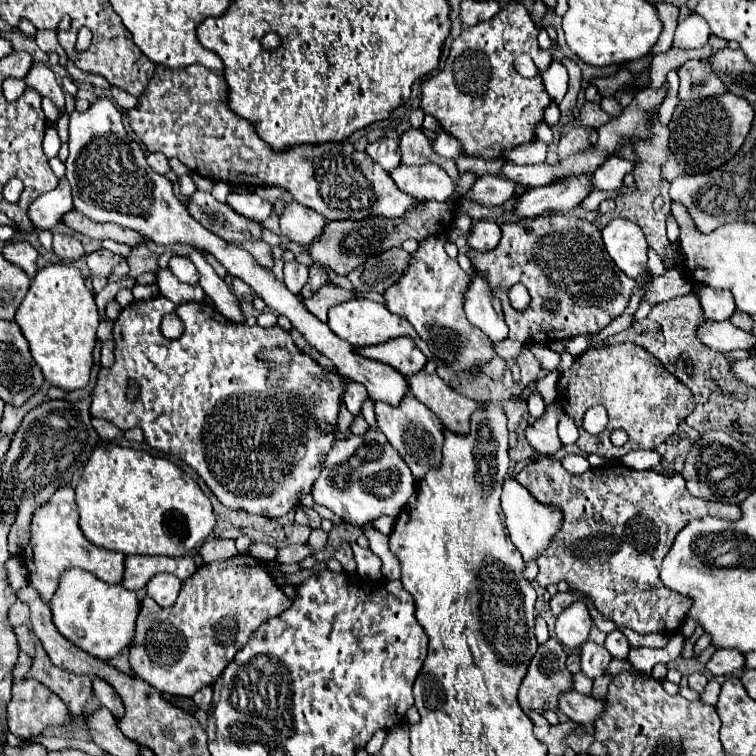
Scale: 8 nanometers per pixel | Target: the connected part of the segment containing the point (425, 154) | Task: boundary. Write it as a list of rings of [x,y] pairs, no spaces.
[[[423,130],[403,132],[403,136],[399,140],[399,148],[401,148],[401,164],[427,164],[427,162],[433,162],[433,164],[441,166],[447,174],[451,174],[451,178],[455,178],[455,174],[459,174],[453,160],[441,158],[431,150],[431,140],[423,134]]]

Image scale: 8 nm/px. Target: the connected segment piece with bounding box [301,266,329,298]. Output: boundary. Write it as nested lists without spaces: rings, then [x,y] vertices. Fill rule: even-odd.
[[[311,266],[309,268],[309,280],[307,284],[301,288],[301,298],[311,298],[321,286],[325,286],[329,282],[327,278],[327,272],[323,268],[317,268],[317,266]]]

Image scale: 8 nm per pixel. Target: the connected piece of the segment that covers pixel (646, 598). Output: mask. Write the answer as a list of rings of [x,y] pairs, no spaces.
[[[539,456],[529,466],[525,466],[515,480],[525,486],[539,502],[543,504],[557,504],[563,514],[565,522],[561,532],[555,536],[551,546],[537,558],[539,576],[537,582],[541,586],[567,582],[573,590],[585,592],[593,598],[595,608],[615,622],[615,626],[631,628],[639,634],[675,634],[681,630],[683,620],[687,618],[687,610],[691,610],[691,598],[673,592],[661,584],[659,570],[661,562],[671,550],[671,542],[679,534],[679,530],[689,524],[693,518],[715,516],[723,520],[739,520],[741,506],[739,504],[723,504],[723,502],[707,502],[697,500],[687,492],[685,478],[681,472],[673,476],[665,476],[657,470],[631,470],[621,466],[621,462],[607,462],[603,468],[591,468],[581,476],[569,474],[559,460],[549,456]]]

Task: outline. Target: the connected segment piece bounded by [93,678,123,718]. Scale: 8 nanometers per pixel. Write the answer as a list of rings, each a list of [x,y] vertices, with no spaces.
[[[95,678],[95,680],[93,680],[93,692],[95,692],[97,700],[99,700],[105,708],[109,708],[109,710],[113,712],[115,718],[123,718],[123,702],[121,702],[119,694],[117,694],[105,680]]]

